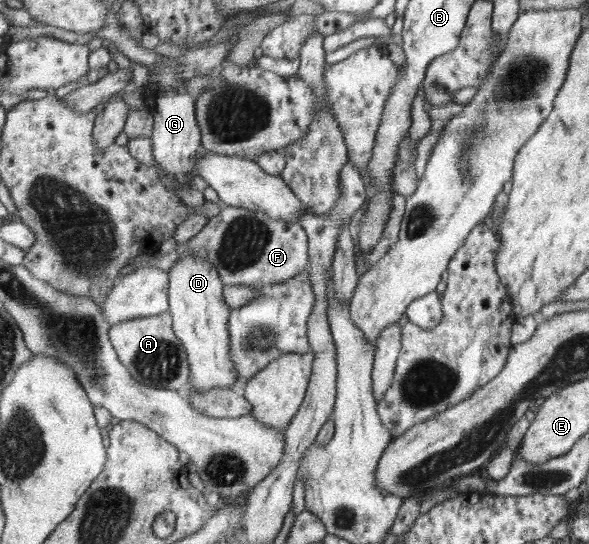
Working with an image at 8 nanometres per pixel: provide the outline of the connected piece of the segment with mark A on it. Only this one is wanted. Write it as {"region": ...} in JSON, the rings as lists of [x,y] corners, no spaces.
{"region":[[[172,313],[127,320],[110,328],[110,340],[122,362],[139,383],[157,389],[186,390],[191,383],[190,359],[174,330]]]}

